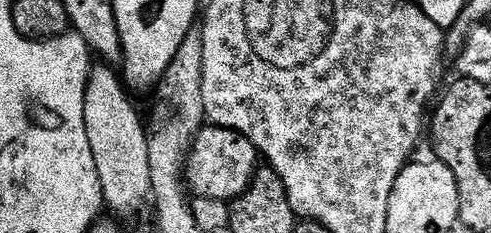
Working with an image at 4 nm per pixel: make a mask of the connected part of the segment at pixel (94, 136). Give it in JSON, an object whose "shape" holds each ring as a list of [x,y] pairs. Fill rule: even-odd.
{"shape":[[[103,61],[94,62],[88,68],[88,80],[85,82],[83,101],[83,123],[87,134],[87,143],[91,148],[96,175],[99,177],[101,195],[104,204],[117,211],[133,211],[150,196],[149,140],[145,124],[143,125],[136,109],[129,101],[123,88],[122,80],[110,64]]]}

